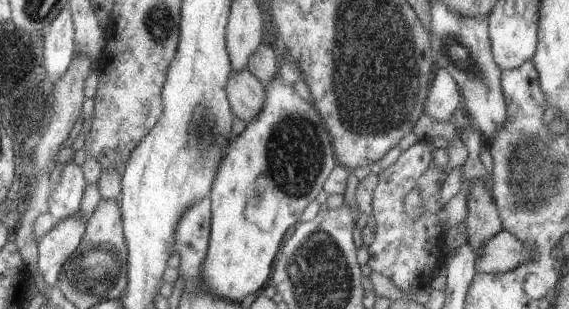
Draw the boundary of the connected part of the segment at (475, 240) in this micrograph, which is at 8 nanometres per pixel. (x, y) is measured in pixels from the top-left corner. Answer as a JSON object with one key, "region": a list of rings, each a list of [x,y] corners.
{"region":[[[483,179],[473,180],[475,180],[473,185],[467,190],[467,217],[465,221],[469,243],[476,252],[480,246],[485,245],[486,241],[489,241],[503,229],[503,224],[491,190],[486,188]]]}

